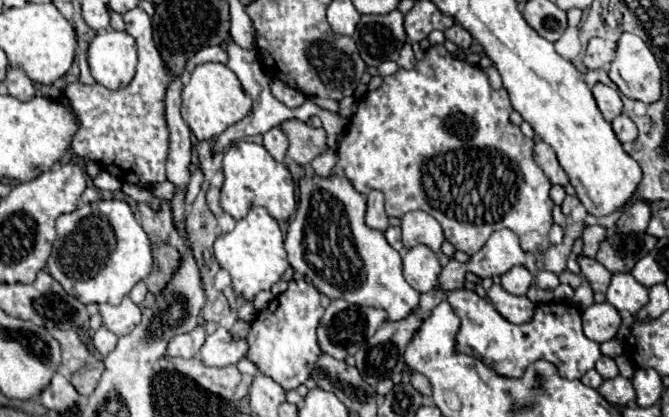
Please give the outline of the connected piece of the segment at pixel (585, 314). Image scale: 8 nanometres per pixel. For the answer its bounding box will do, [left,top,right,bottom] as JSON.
[582,303,620,343]

